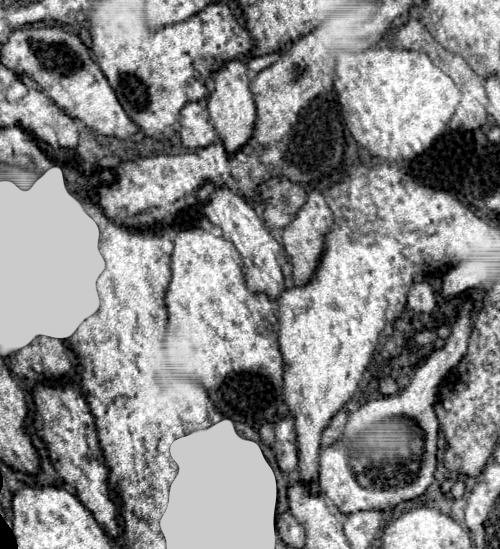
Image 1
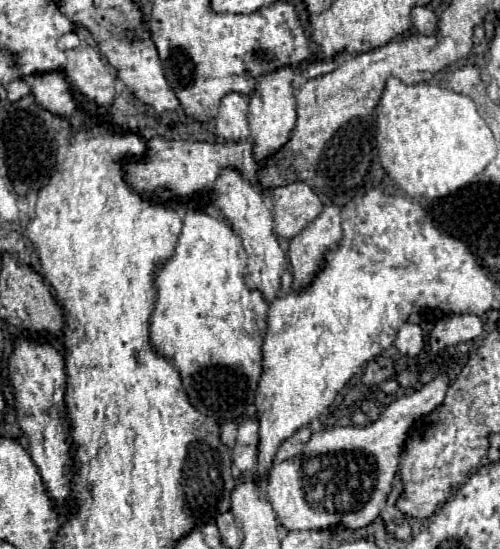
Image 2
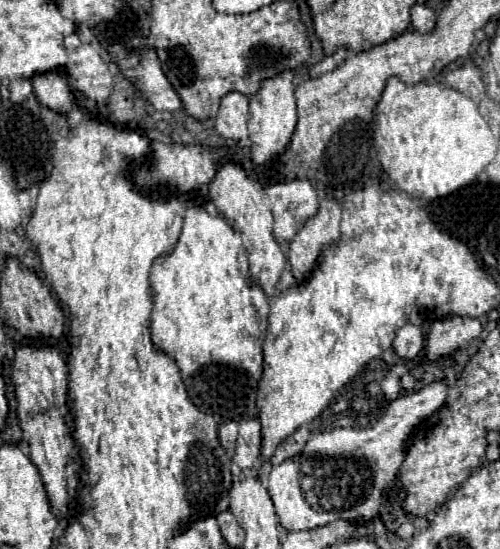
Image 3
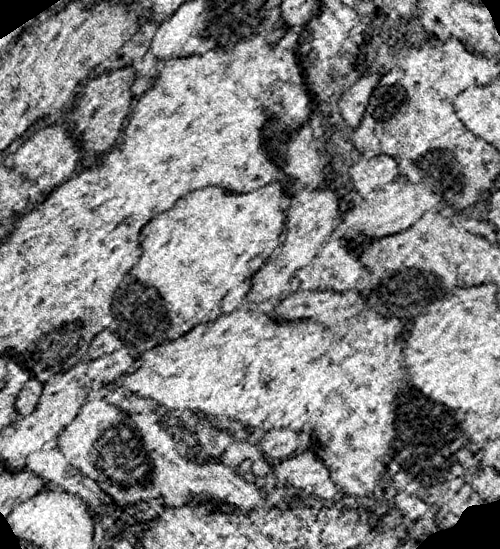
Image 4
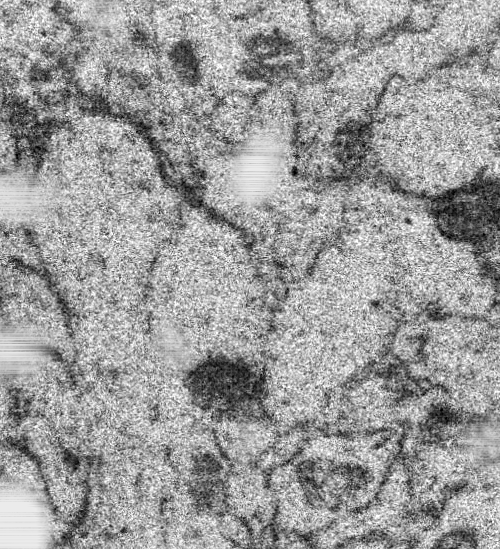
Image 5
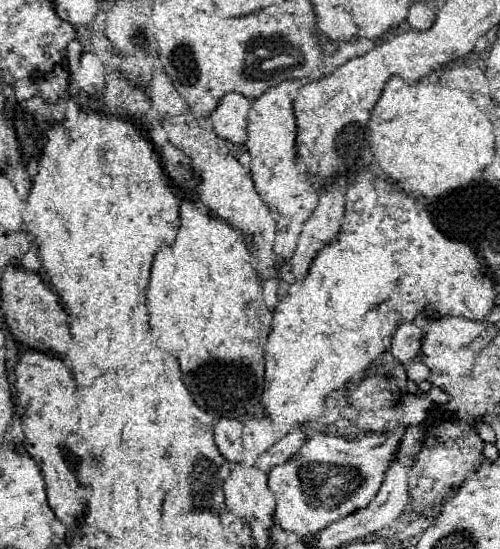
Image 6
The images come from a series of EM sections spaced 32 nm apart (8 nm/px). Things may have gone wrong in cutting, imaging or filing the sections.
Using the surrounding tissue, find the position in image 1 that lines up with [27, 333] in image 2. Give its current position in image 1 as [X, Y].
[47, 385]

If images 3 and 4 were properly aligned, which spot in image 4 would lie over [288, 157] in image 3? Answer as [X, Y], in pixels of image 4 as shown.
[369, 242]

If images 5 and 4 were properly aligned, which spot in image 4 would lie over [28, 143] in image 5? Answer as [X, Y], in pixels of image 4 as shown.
[238, 17]

